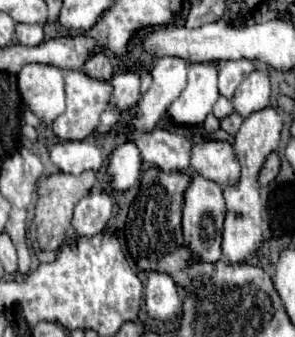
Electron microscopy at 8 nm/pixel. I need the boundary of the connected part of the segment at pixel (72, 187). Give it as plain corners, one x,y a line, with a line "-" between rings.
85,171
77,177
65,175
65,173
53,173
45,179
39,179
39,199
35,205
35,215
31,221
29,229
29,245
35,251
57,251
63,245
63,237
67,235
67,229
71,229
71,219
73,219
73,207
77,205
79,197
87,195
91,185
95,183
95,173

